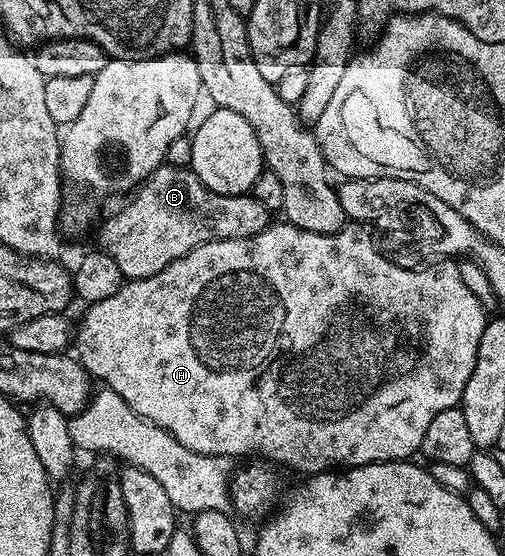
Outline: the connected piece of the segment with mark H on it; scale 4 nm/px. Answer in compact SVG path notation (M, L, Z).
M274 221L271 222L270 226L252 237L244 237L243 239L217 239L211 243L200 245L196 249L184 253L184 257L180 257L176 261L169 263L164 269L160 269L160 273L156 273L147 279L132 279L123 282L122 288L116 293L112 293L112 297L104 297L104 301L89 304L85 308L86 312L82 315L82 324L79 327L77 324L76 327L76 347L78 343L76 358L91 377L95 380L103 379L104 382L102 383L107 388L118 393L140 418L144 418L148 422L159 426L160 429L166 430L181 445L186 446L188 450L194 450L196 453L227 455L231 457L238 457L238 455L261 457L271 464L279 465L278 463L283 463L284 466L291 467L294 471L306 471L305 473L359 467L360 465L368 465L369 463L397 463L399 461L406 461L414 457L414 455L417 456L419 454L422 442L424 441L424 433L428 433L428 425L432 425L432 420L436 417L436 413L444 413L444 409L452 409L461 404L464 385L468 385L468 377L472 377L472 369L476 363L476 353L480 347L480 337L484 333L488 322L488 314L486 315L485 309L482 308L485 307L483 300L478 299L476 293L472 293L472 289L468 289L468 285L464 285L462 272L457 266L453 267L454 265L450 261L443 262L441 265L426 265L421 269L396 265L389 257L383 254L379 244L376 242L375 236L362 225L347 225L339 229L336 233L325 235L324 233L308 233L304 229L293 227L291 223L285 221L279 221L279 223L278 221Z

